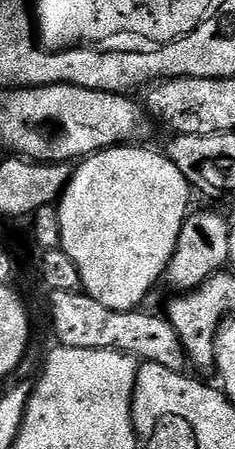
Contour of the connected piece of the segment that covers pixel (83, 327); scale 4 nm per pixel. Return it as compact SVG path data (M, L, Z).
M83 290L54 292L50 299L52 301L48 304L48 312L52 315L52 328L60 339L57 341L65 348L114 348L117 352L125 352L127 356L135 356L137 361L166 366L166 370L184 372L189 367L178 332L170 326L167 315L151 316L144 312L145 310L110 310L110 306L102 306L102 302L98 302Z

